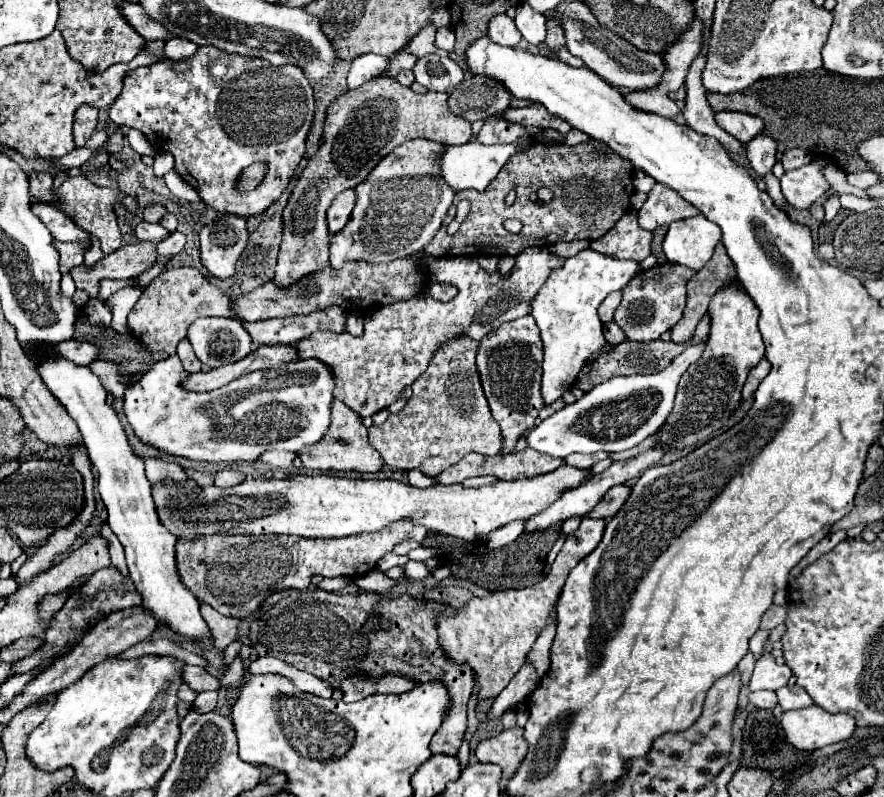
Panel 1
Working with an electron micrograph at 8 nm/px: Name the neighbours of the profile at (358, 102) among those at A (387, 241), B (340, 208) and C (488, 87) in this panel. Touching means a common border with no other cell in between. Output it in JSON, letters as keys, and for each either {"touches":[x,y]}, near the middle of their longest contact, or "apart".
{"A":{"touches":[393,150]},"B":{"touches":[331,204]},"C":{"touches":[454,113]}}

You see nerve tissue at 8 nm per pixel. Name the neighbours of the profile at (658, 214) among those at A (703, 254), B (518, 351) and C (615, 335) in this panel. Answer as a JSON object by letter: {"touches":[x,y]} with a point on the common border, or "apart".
{"A":{"touches":[685,218]},"B":"apart","C":"apart"}

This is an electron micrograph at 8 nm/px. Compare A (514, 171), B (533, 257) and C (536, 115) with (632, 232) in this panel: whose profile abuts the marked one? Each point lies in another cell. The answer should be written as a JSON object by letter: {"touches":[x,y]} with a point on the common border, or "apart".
{"A":{"touches":[613,226]},"B":"apart","C":"apart"}

